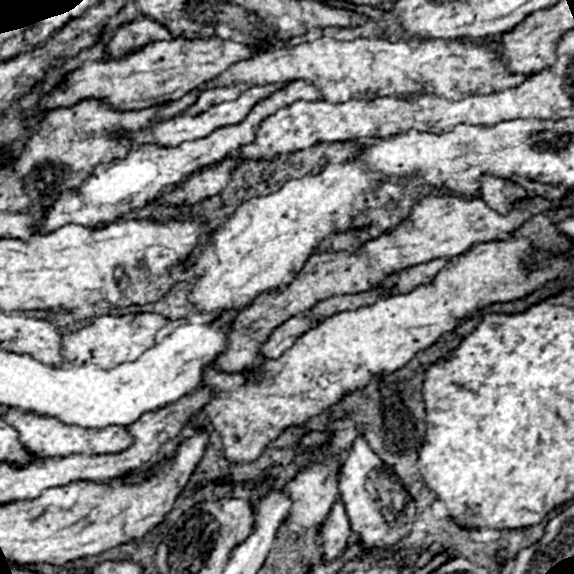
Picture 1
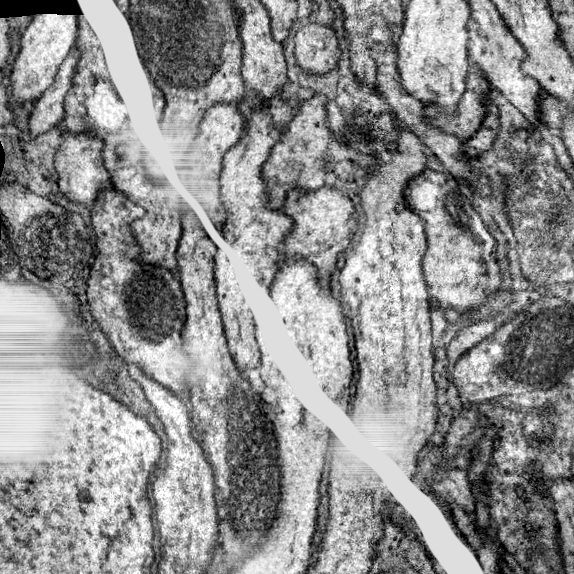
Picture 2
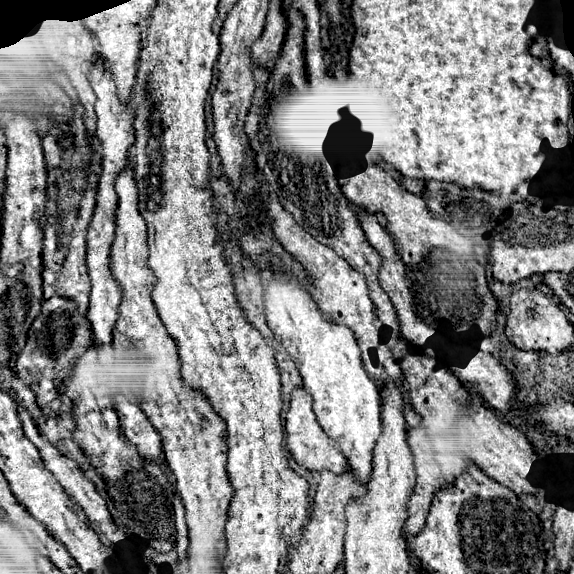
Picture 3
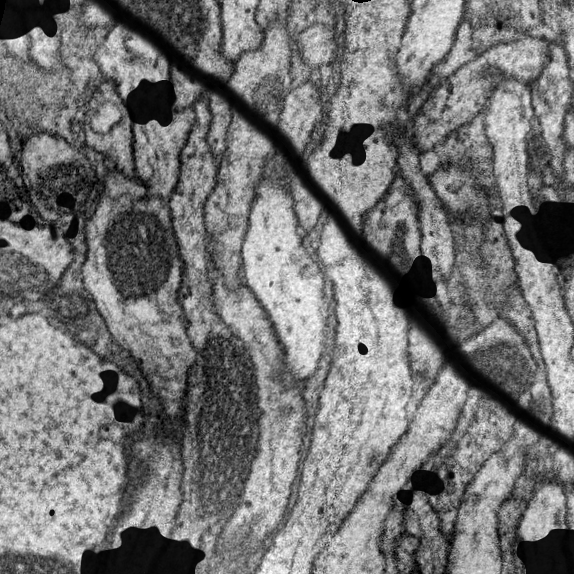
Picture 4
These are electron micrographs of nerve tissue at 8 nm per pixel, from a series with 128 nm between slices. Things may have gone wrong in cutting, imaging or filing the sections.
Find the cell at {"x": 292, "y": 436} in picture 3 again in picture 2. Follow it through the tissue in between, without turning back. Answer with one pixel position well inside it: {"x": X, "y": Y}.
{"x": 326, "y": 224}

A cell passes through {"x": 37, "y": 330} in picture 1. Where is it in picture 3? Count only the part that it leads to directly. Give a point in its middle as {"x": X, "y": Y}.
{"x": 320, "y": 550}

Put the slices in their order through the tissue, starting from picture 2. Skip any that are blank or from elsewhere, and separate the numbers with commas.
2, 4, 3, 1

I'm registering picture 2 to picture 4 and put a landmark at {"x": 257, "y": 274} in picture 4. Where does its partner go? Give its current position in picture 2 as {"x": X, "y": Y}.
{"x": 283, "y": 304}

